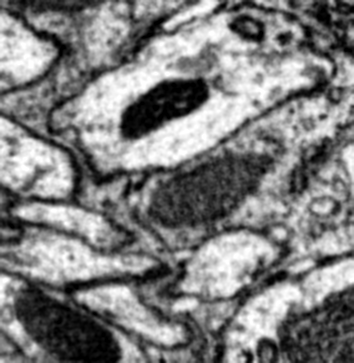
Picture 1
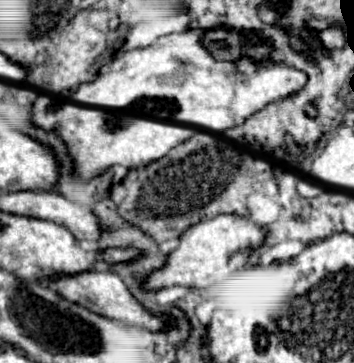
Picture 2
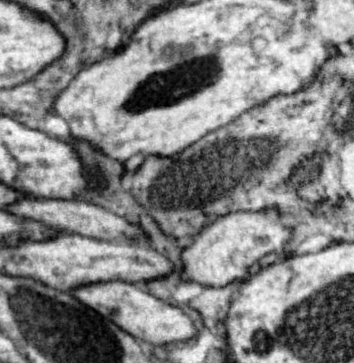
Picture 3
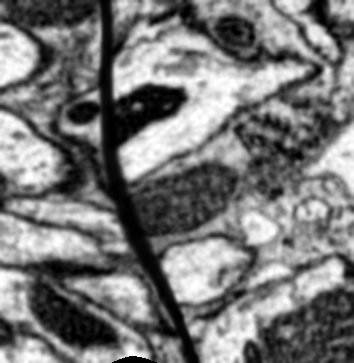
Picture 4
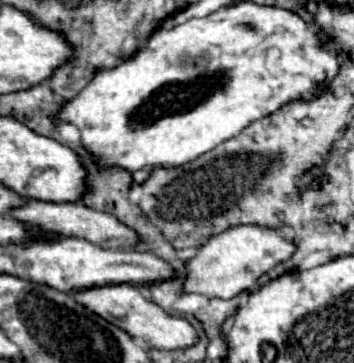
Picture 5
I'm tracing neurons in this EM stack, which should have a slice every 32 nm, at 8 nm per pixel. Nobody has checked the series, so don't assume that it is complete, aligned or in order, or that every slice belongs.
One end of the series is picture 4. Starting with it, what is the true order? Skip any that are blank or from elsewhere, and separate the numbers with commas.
4, 2, 1, 5, 3

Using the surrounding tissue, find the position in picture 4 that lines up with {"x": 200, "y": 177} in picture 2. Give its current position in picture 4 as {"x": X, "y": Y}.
{"x": 195, "y": 194}

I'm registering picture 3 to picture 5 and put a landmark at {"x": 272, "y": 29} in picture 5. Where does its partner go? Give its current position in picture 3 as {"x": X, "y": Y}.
{"x": 257, "y": 18}

